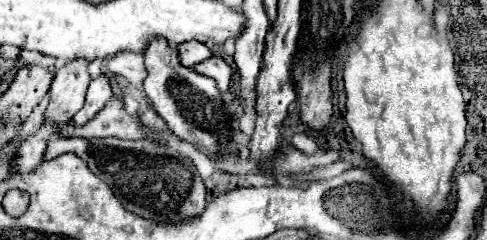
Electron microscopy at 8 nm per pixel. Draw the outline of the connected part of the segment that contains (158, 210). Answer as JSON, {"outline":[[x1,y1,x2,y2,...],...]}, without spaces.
{"outline":[[56,137,48,143,46,159,54,159,62,153,76,153,82,157,90,171,104,179,120,199,120,203,146,219,154,221,182,221,196,217,206,207,206,187,196,173,192,161,166,145,152,139,78,139,78,137]]}

